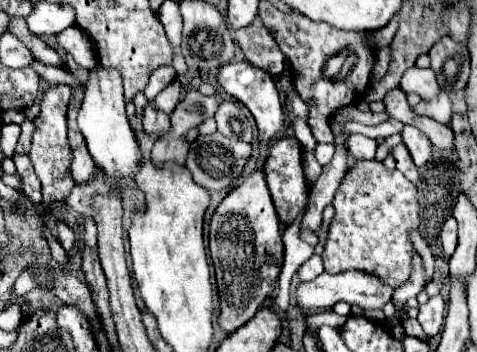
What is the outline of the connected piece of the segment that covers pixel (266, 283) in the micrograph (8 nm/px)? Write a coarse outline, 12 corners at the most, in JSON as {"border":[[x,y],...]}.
{"border":[[257,170],[211,218],[217,324],[271,296],[281,224]]}

